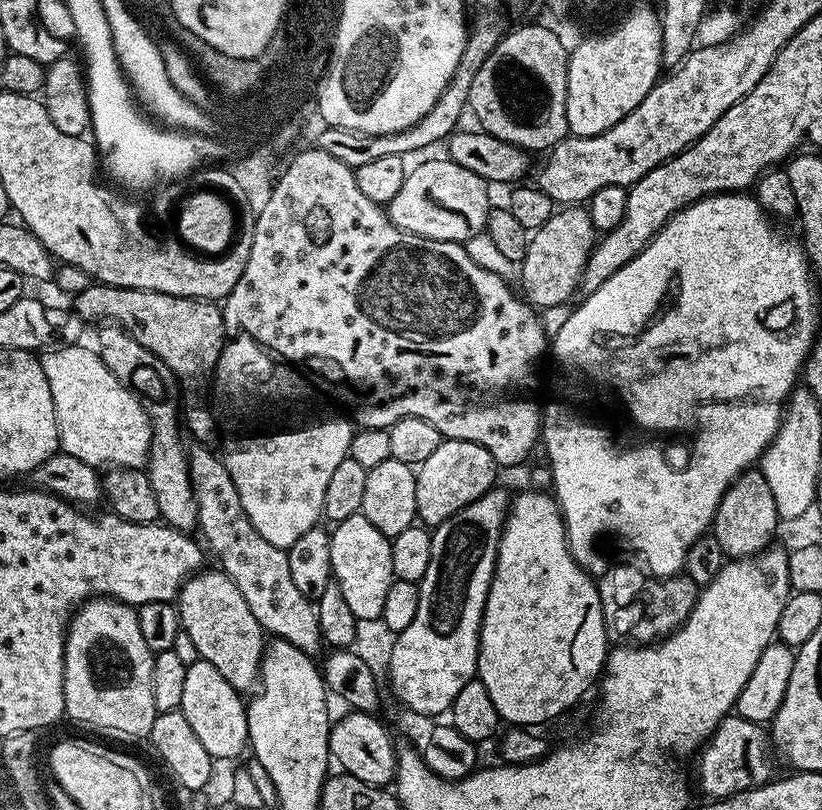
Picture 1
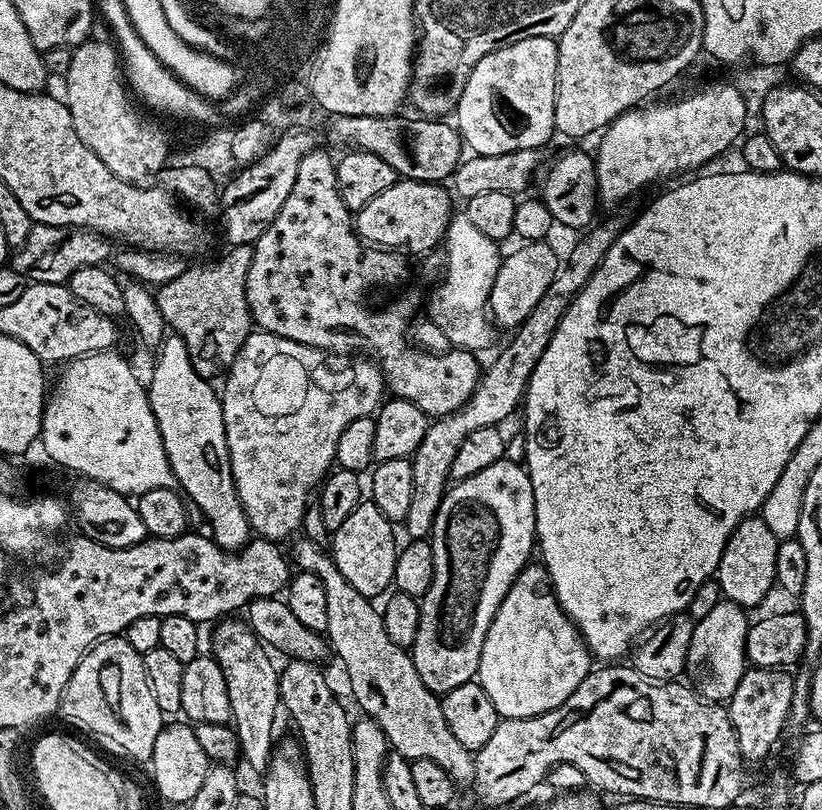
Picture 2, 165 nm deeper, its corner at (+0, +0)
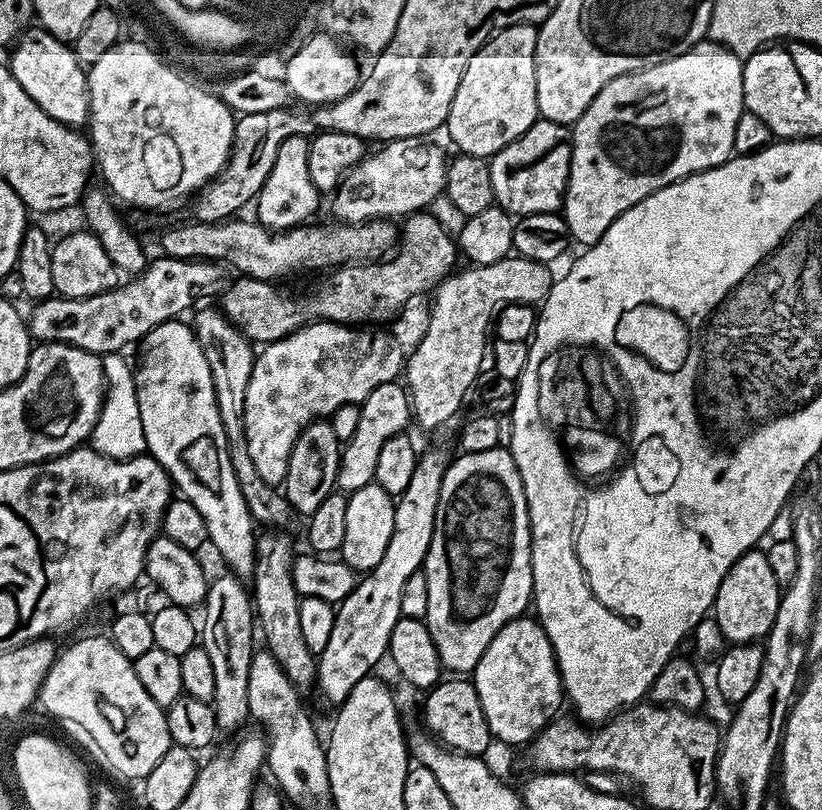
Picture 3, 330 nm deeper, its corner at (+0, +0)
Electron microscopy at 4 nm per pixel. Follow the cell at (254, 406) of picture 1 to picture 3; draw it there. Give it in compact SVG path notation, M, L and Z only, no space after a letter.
M317 320L315 324L305 324L304 327L291 332L289 336L284 336L278 342L263 345L259 349L254 370L250 370L250 386L246 386L246 447L250 449L250 458L254 462L258 474L265 482L280 486L286 478L286 466L290 462L290 450L294 450L294 442L298 438L300 431L312 423L314 420L331 417L332 413L340 409L344 404L363 404L365 398L370 394L370 390L375 390L377 386L382 386L386 382L396 380L403 373L406 367L406 348L400 345L400 340L390 333L384 332L380 326L353 326L351 324L335 324L333 320Z

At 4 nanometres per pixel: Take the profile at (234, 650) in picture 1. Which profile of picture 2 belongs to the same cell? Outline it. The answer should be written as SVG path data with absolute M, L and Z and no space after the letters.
M224 618L215 625L212 632L211 655L216 657L218 666L222 666L222 674L226 678L226 694L230 694L230 710L232 718L231 727L236 730L236 741L240 743L240 756L257 774L267 771L269 762L272 760L274 743L272 744L272 731L276 728L276 711L281 711L280 702L280 673L277 665L272 665L273 657L269 649L260 643L260 640L247 623L240 618Z

